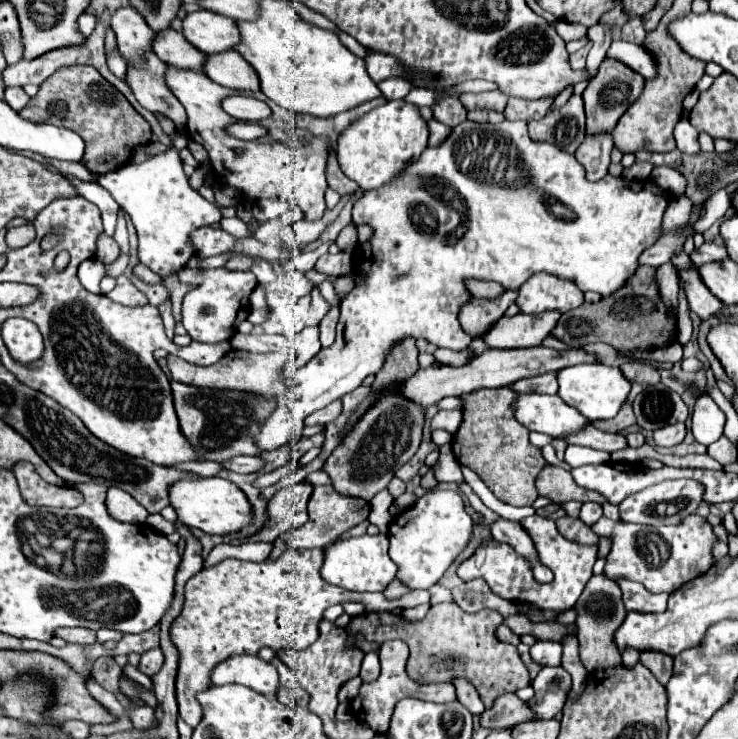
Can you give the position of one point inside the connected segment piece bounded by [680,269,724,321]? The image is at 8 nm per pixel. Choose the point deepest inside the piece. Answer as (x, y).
(702, 302)

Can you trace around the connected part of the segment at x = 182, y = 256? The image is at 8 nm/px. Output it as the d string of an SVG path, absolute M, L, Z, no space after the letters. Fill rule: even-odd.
M186 135L176 137L172 149L148 159L146 163L126 165L124 169L98 177L98 183L112 193L118 205L130 215L138 231L140 263L150 267L162 279L174 275L188 263L190 257L194 257L192 233L222 219L220 207L204 199L188 185L188 177L182 171L182 159L178 153L186 147L186 143Z

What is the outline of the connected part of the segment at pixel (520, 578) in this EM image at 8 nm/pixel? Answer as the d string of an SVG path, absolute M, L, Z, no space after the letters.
M540 515L526 517L526 519L520 521L520 525L534 539L534 545L540 553L540 561L546 567L552 569L552 573L554 573L552 583L548 583L548 585L538 583L532 577L532 569L530 569L528 561L524 557L518 557L514 553L514 549L510 549L510 545L502 545L498 541L488 541L484 545L480 545L476 549L476 553L458 567L458 575L464 581L484 579L496 595L500 595L502 599L508 599L508 601L536 605L536 607L546 609L546 611L566 611L566 609L570 609L574 605L574 601L580 597L586 581L592 577L592 567L598 559L598 545L570 543L568 539L564 539L558 533L556 523L552 519L546 519L546 517L540 517Z

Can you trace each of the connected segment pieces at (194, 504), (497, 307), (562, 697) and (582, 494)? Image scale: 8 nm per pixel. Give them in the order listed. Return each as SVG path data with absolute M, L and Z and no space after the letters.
M206 477L198 481L178 481L170 487L170 505L176 509L178 519L192 527L200 529L208 535L230 535L246 529L254 521L254 511L244 495L232 481L222 477Z
M504 291L498 299L472 299L470 305L464 305L460 309L460 325L462 329L472 337L482 337L502 315L504 311L514 303L516 291Z
M542 667L532 687L536 695L528 705L538 713L538 719L554 719L566 705L572 681L562 667Z
M544 465L542 471L536 477L536 489L540 497L548 497L552 503L566 503L566 501L596 501L600 505L606 503L606 497L600 495L598 491L590 491L584 487L578 487L574 479L570 477L570 471L558 465Z

